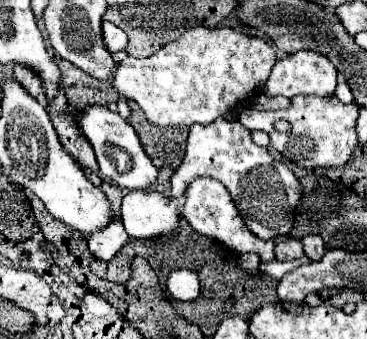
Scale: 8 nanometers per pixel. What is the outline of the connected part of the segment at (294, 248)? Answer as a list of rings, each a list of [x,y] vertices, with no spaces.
[[[282,239],[276,243],[276,259],[278,261],[288,261],[288,259],[300,259],[304,255],[304,249],[302,249],[302,241],[298,239]]]

